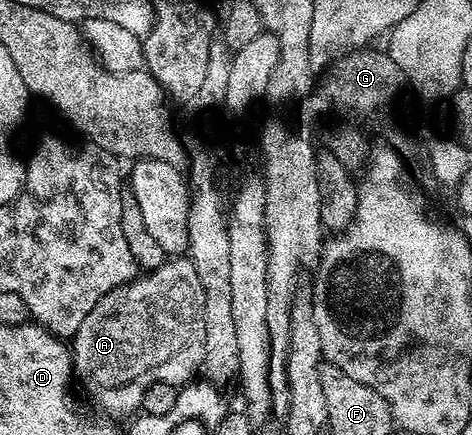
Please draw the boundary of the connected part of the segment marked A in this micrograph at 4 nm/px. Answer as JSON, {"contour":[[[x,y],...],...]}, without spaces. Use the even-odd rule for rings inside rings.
{"contour":[[[169,258],[148,274],[138,275],[128,284],[111,290],[99,302],[95,310],[83,318],[77,333],[71,337],[71,363],[75,380],[93,395],[93,400],[110,417],[132,417],[138,411],[136,399],[117,400],[117,388],[130,384],[136,390],[143,390],[155,382],[167,382],[184,386],[194,379],[204,362],[204,294],[203,285],[195,266],[188,258]]]}

